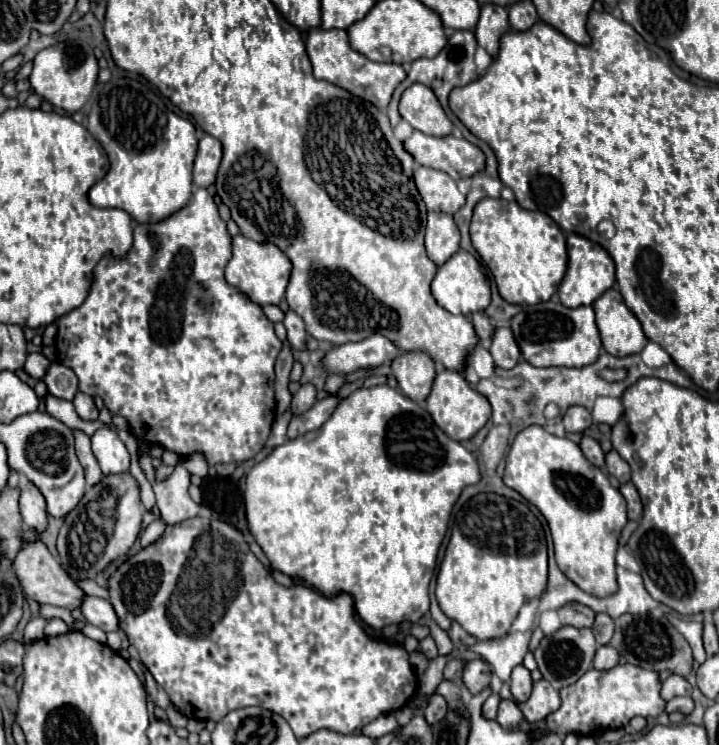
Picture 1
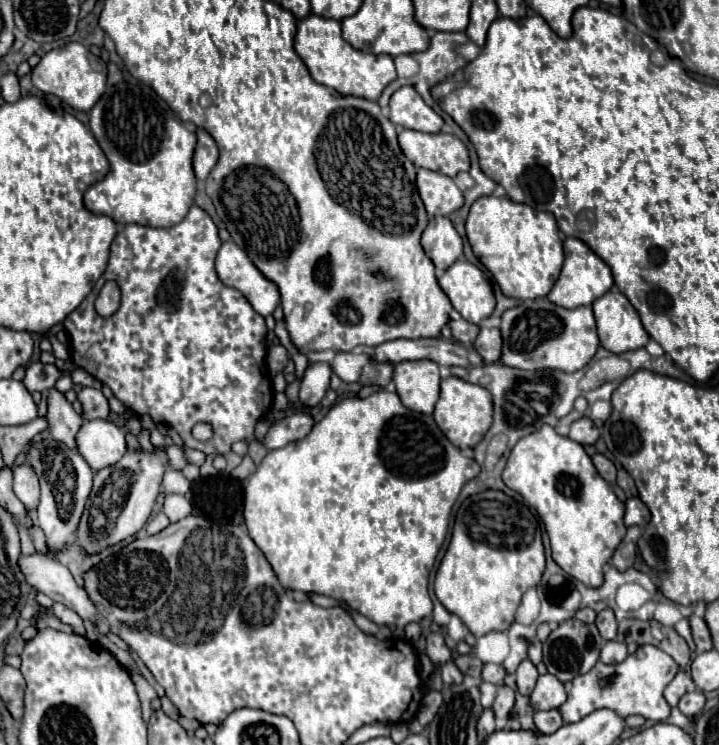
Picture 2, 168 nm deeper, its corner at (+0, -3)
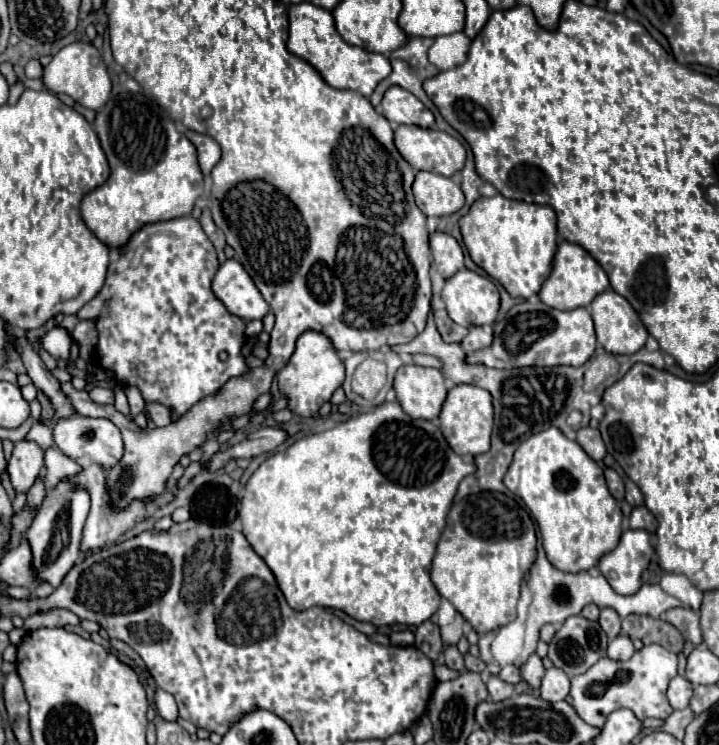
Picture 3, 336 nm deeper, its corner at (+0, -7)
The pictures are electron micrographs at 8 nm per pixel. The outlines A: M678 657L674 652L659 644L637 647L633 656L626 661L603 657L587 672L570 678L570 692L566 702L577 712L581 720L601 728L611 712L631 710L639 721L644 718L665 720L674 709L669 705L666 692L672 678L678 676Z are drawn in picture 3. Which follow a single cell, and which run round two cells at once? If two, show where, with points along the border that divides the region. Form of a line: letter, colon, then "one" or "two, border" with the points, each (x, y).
A: one

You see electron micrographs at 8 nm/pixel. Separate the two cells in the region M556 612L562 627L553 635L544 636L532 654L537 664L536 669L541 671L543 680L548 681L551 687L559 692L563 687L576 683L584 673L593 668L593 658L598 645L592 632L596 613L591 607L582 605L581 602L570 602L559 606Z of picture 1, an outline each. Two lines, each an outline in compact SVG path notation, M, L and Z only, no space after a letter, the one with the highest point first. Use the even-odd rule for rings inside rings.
M570 602L559 606L556 610L561 626L571 626L576 629L592 628L596 613L581 602Z
M562 626L553 635L543 637L537 646L537 650L532 652L541 671L544 681L548 681L553 689L558 692L563 687L568 687L576 683L584 673L593 668L593 658L598 649L592 628L576 629L571 626Z

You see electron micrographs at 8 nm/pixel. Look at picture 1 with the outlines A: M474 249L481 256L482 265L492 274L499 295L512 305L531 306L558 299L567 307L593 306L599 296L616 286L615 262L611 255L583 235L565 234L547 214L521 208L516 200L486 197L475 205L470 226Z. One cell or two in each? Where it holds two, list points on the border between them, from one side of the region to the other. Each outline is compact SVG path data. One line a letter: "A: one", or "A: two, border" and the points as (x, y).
A: two, border (567, 235), (565, 237), (567, 251), (566, 270), (555, 292), (556, 296)

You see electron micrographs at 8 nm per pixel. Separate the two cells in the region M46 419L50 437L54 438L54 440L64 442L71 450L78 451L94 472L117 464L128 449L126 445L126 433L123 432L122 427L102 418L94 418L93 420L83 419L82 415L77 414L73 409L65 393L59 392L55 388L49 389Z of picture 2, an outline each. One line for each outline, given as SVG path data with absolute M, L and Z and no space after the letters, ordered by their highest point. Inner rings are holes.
M49 389L47 396L48 432L54 440L64 442L71 450L76 450L75 435L83 422L82 415L77 414L64 392Z
M102 418L83 419L75 444L76 451L94 472L117 464L128 449L122 427Z

